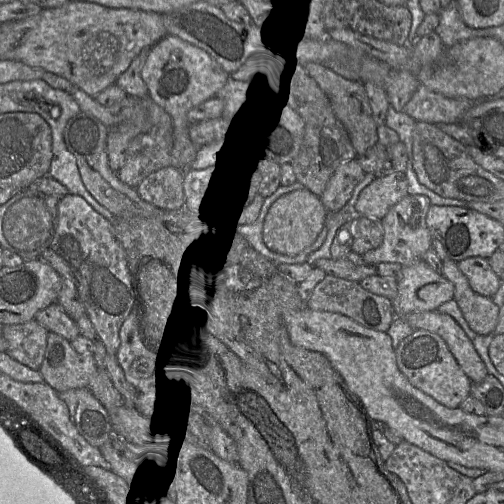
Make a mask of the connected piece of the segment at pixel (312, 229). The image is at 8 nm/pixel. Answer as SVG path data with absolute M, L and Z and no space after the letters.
M306 187L284 194L267 211L262 229L263 242L268 249L279 254L299 254L316 240L324 228L326 214L320 197Z

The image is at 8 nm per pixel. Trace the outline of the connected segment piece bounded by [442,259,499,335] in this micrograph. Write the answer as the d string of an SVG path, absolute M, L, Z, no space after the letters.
M452 259L443 262L443 274L453 283L454 300L458 304L469 327L479 335L489 335L498 324L499 308L491 298L472 290L466 276Z

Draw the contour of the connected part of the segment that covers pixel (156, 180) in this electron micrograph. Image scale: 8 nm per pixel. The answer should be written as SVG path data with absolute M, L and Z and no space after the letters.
M173 166L161 168L136 187L140 197L163 210L176 210L185 205L184 171Z

